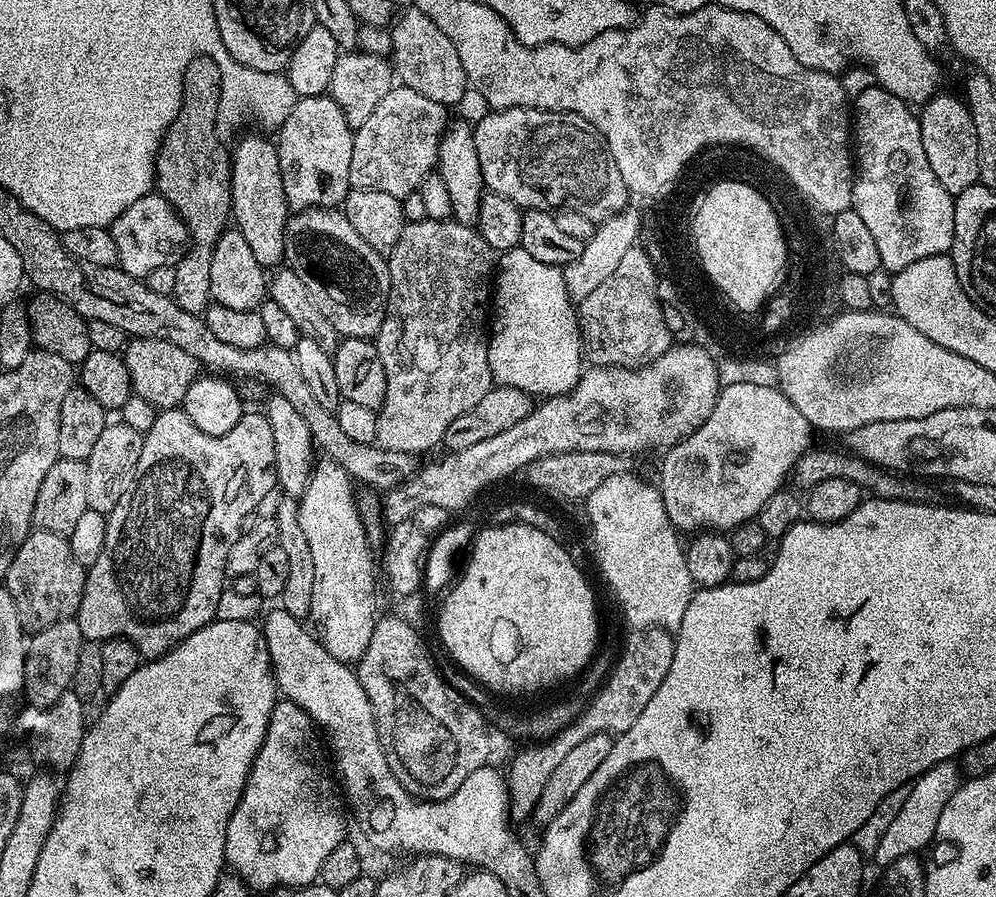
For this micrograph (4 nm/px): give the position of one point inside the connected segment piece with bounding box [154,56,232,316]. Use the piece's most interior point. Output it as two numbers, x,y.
193,170

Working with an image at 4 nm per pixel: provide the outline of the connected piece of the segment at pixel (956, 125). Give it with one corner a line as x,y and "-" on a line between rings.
934,94
919,109
922,150
926,150
926,162
934,170
934,178
950,193
966,190
980,179
980,151
978,134
968,113
968,105
959,95

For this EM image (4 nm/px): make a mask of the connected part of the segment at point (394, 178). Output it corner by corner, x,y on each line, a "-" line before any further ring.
394,86
385,94
382,102
374,106
374,114
370,114
370,118
366,118
366,122
362,122
362,126
355,129
350,154
349,185
362,190
382,190
382,194
394,194
401,198
417,191
421,182
436,168
440,137
446,127
444,112
445,105
430,102
430,98
422,98
422,94
409,88

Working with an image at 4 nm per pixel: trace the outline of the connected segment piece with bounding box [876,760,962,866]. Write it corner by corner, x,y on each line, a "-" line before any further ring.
956,760
938,762
938,766
930,766
921,776
911,781
908,793
896,812
896,817
888,824
888,829
880,836
876,844
876,860
880,866
887,866
898,858
911,856
920,849
927,849
936,838
936,827
942,810
946,810
946,802
958,791
962,783
962,768

